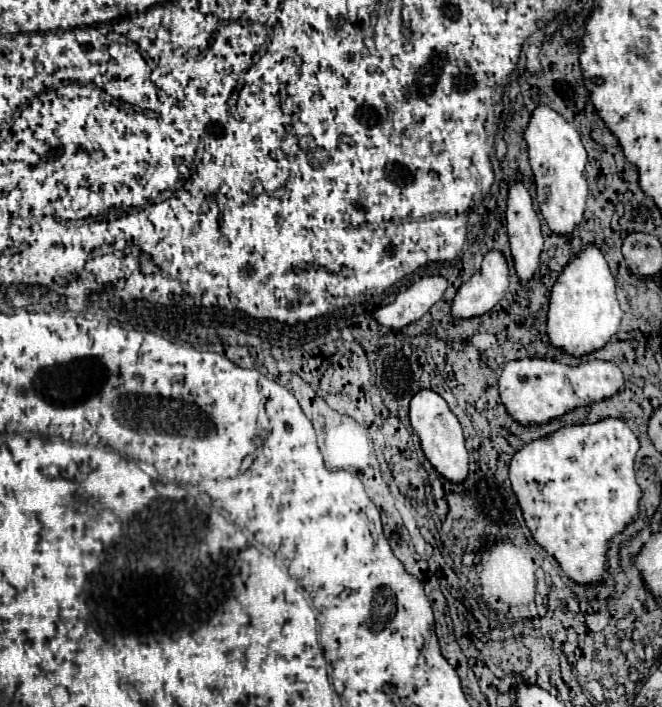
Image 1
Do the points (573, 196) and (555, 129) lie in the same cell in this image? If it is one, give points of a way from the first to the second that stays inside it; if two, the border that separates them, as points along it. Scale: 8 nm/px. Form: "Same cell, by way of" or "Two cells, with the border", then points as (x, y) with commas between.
Same cell, by way of (569, 196)

